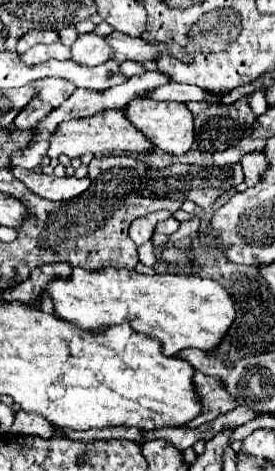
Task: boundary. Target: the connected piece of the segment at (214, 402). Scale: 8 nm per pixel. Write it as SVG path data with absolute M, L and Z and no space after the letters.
M194 372L194 386L198 392L198 400L202 400L202 412L186 428L200 426L204 422L214 420L218 414L224 414L234 408L234 398L224 390L220 380L212 376L204 376L202 372Z

